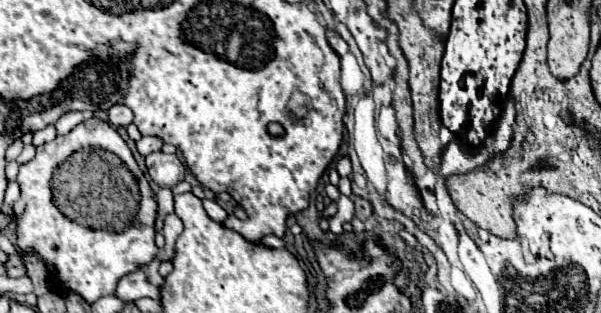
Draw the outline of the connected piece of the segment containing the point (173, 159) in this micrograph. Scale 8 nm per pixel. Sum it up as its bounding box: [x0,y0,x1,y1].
[146,151,186,187]

